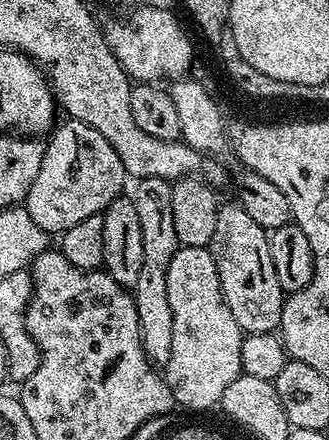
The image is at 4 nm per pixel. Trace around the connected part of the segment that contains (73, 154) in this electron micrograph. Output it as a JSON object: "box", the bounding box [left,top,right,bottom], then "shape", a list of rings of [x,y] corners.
{"box":[26,120,126,236],"shape":[[[75,120],[62,122],[47,139],[42,168],[38,168],[38,177],[30,184],[26,199],[30,220],[50,236],[63,234],[89,216],[103,214],[113,200],[121,197],[123,190],[120,189],[126,181],[122,160],[118,160],[118,152],[110,148],[110,140],[102,132]]]}

